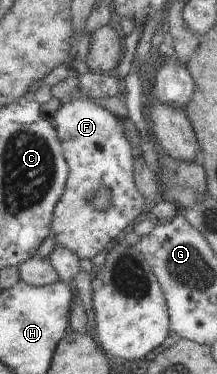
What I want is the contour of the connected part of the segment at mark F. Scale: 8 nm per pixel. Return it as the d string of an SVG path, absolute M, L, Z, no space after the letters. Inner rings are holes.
M79 97L65 105L60 105L50 120L60 138L61 148L70 168L65 190L54 208L54 220L50 226L50 232L55 234L55 247L68 248L78 256L79 260L80 258L92 259L132 229L135 218L143 212L144 196L137 190L134 183L138 152L125 134L120 119L101 106L95 99ZM105 188L110 192L110 197L106 207L98 209L92 200Z

